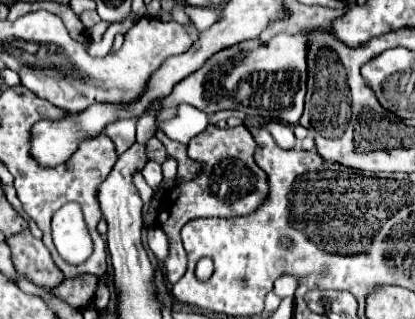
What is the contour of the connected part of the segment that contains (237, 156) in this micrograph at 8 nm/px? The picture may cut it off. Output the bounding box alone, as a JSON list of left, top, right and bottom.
[159,125,269,283]

